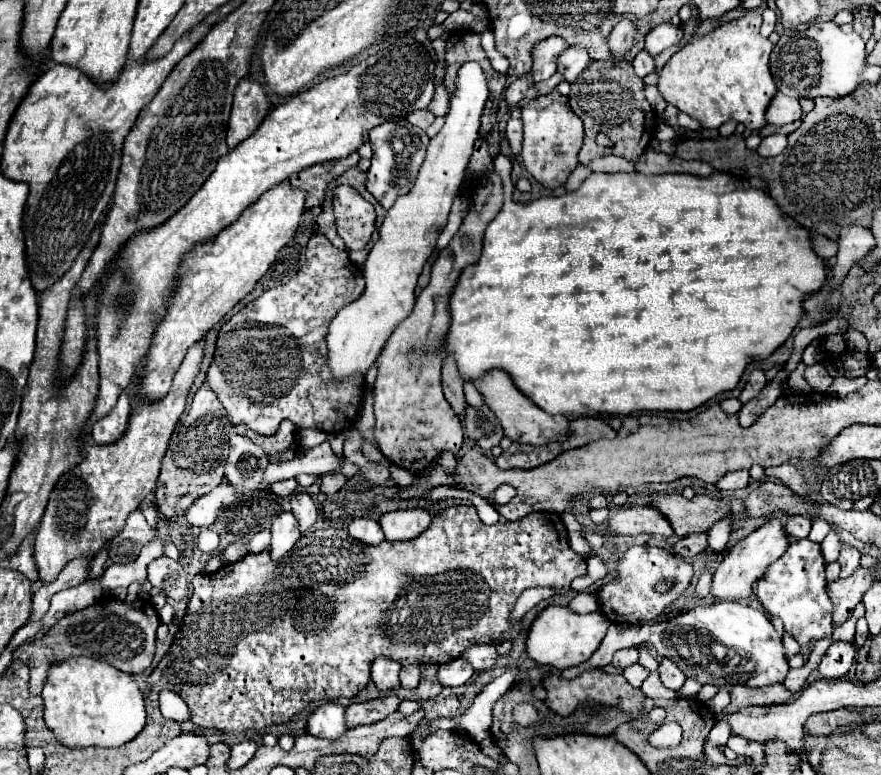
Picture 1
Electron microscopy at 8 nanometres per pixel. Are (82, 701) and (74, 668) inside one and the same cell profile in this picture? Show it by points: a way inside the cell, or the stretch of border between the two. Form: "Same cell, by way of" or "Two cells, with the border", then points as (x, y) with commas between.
Same cell, by way of (81, 684)

